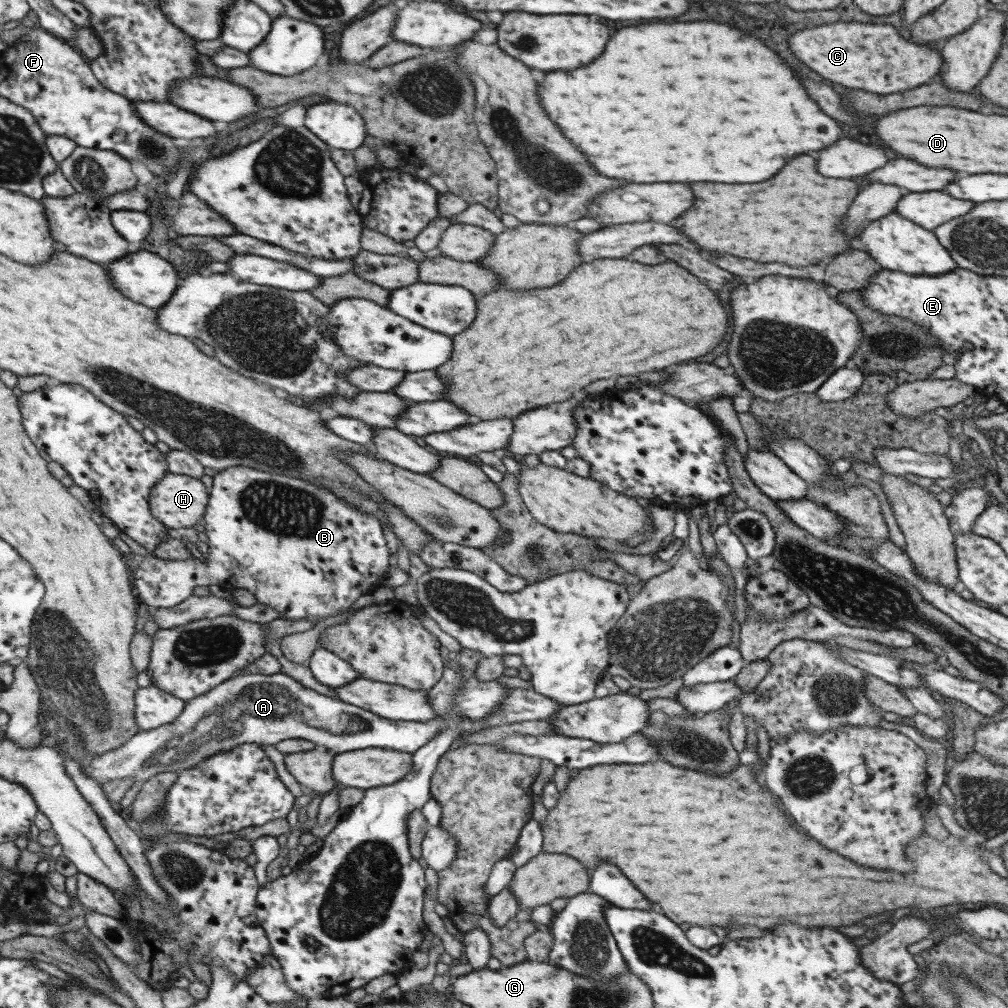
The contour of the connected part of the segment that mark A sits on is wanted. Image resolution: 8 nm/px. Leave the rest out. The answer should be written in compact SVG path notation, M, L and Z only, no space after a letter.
M282 672L274 675L248 673L222 681L222 684L215 686L210 692L187 700L176 720L152 730L139 731L118 748L94 756L90 765L83 768L83 772L100 784L123 778L133 778L136 783L140 784L146 782L148 778L152 778L156 772L179 772L179 770L191 768L209 756L221 750L230 750L239 744L275 745L292 737L305 738L315 742L317 748L325 748L335 754L372 747L414 753L428 744L437 734L440 734L443 726L444 719L442 717L436 717L428 722L382 718L358 706L346 704L338 698L334 699L319 694Z

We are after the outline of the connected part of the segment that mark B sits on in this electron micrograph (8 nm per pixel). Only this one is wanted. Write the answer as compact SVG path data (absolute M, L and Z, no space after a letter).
M247 466L218 471L209 490L202 524L208 538L208 554L203 554L204 562L193 556L192 559L168 562L148 556L144 562L134 564L132 584L139 602L149 608L172 608L193 596L197 586L216 585L225 591L244 588L256 596L258 603L278 611L281 618L315 621L315 618L339 614L360 596L379 587L390 567L390 550L376 518L339 499L331 490L292 476Z

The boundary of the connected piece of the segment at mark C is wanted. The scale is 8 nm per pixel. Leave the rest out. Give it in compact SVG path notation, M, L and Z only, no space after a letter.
M826 24L792 34L788 38L788 44L794 56L810 70L818 72L822 78L828 78L846 88L866 90L874 94L892 94L916 88L944 66L939 48L920 48L916 44L904 42L898 30L890 24Z

